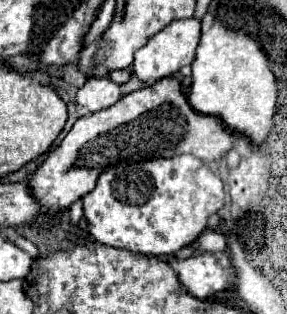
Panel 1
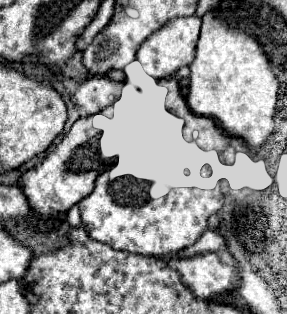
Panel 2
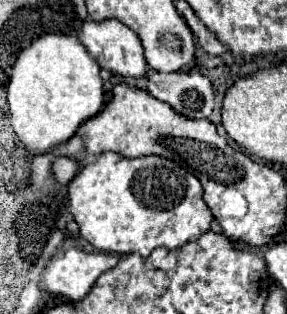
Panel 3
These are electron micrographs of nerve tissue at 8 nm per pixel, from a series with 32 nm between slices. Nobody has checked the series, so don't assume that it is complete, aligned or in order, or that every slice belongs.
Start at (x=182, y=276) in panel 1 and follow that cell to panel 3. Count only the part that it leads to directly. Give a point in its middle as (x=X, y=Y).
(x=71, y=277)

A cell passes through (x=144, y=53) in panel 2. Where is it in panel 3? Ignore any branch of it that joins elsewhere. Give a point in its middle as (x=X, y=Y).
(x=110, y=43)

